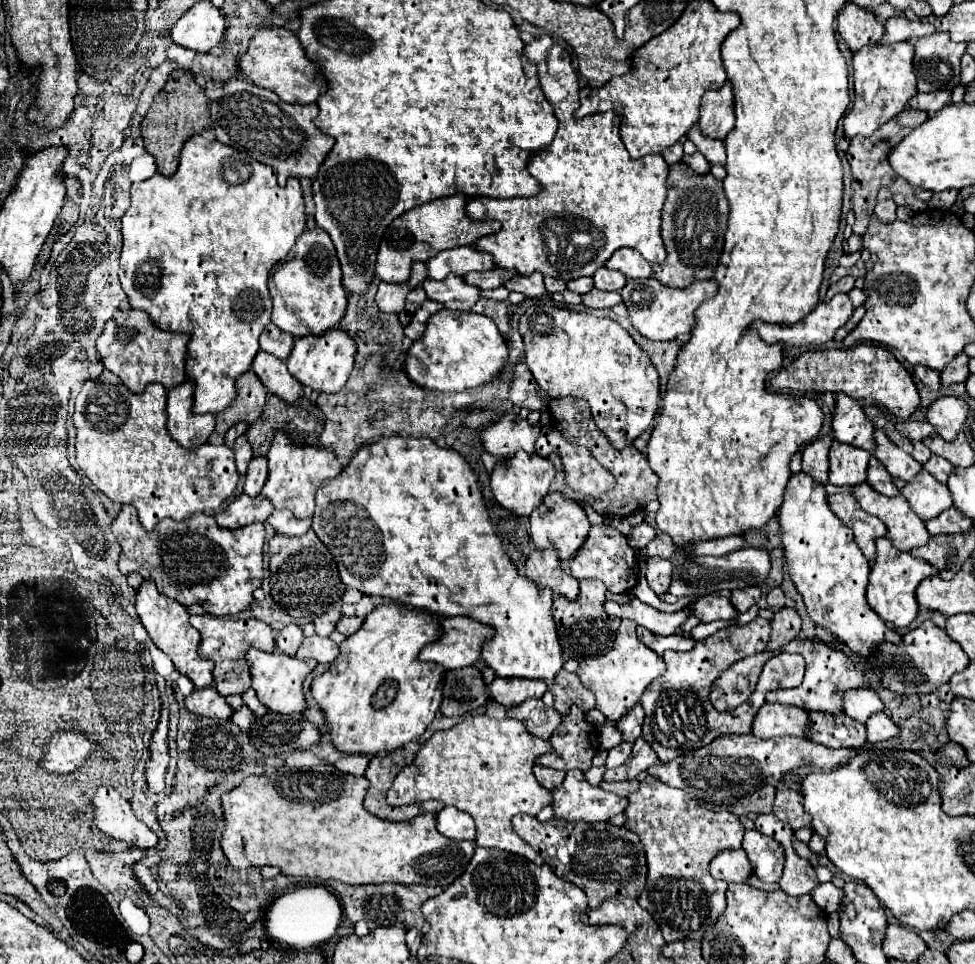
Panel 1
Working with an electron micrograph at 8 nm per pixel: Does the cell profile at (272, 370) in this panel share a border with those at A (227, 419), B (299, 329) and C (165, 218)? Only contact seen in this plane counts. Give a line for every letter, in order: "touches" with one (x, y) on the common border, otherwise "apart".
A: touches (261, 381)
B: apart
C: touches (253, 359)

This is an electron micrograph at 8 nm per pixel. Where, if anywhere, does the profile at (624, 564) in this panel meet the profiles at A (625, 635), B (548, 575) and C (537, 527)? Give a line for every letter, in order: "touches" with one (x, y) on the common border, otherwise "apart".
A: apart
B: touches (568, 573)
C: touches (581, 547)

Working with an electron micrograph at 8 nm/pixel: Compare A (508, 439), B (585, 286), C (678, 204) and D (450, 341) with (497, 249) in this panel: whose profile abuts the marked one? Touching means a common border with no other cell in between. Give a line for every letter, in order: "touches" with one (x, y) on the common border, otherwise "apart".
A: apart
B: touches (579, 277)
C: touches (639, 254)
D: apart

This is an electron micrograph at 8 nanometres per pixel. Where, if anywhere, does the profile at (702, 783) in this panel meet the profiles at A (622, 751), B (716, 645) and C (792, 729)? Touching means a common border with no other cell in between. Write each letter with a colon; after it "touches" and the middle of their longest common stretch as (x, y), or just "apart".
A: apart
B: touches (703, 747)
C: touches (777, 736)

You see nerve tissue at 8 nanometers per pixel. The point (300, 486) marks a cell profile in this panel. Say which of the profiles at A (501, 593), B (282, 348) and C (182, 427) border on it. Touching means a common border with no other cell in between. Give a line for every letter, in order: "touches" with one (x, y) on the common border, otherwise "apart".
A: touches (318, 488)
B: apart
C: apart

